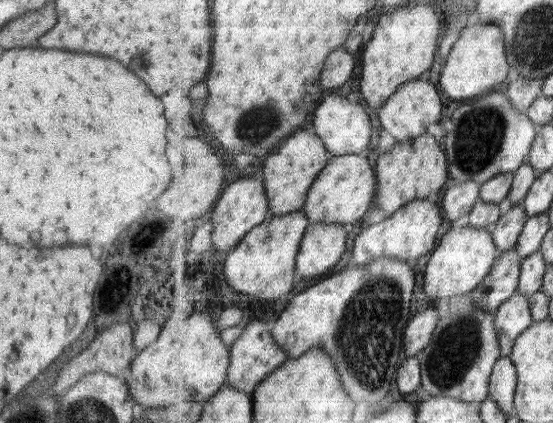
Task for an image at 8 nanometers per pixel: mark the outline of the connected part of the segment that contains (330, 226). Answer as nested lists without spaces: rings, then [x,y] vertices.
[[[313,222],[299,255],[299,273],[308,279],[330,273],[348,251],[349,230],[344,223]]]

